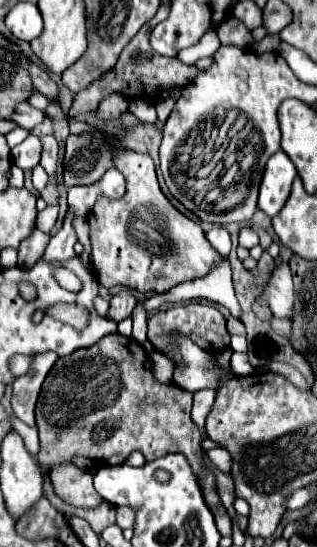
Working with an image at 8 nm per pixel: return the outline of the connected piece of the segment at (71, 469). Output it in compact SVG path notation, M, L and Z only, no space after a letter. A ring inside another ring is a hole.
M65 465L55 469L51 477L53 477L55 493L59 493L59 497L63 497L67 503L71 501L71 505L95 507L103 501L99 493L93 489L91 483L93 471L87 473L83 469L77 469L75 465Z

